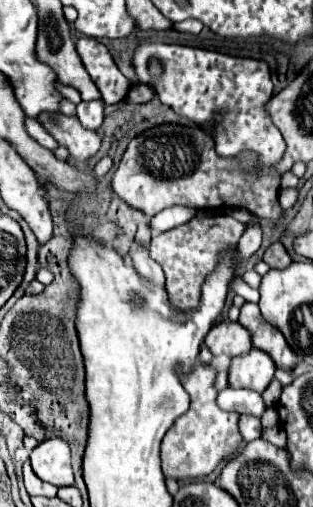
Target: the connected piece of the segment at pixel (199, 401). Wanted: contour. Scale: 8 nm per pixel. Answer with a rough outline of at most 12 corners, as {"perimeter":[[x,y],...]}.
{"perimeter":[[213,365],[181,379],[191,407],[163,439],[165,477],[207,477],[243,441]]}

